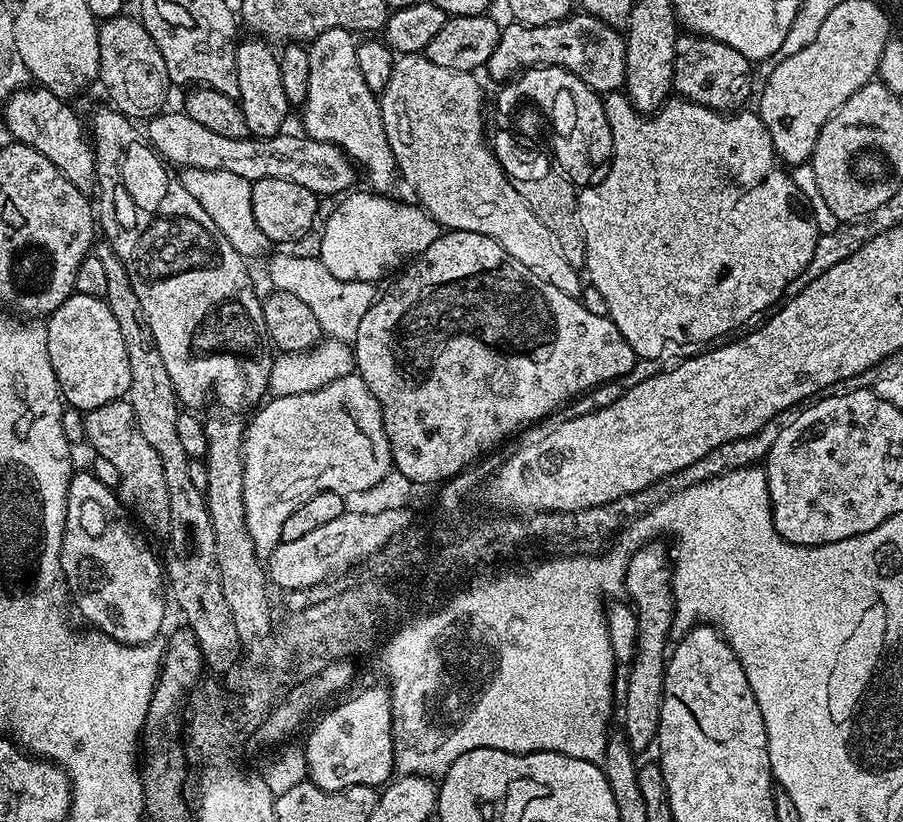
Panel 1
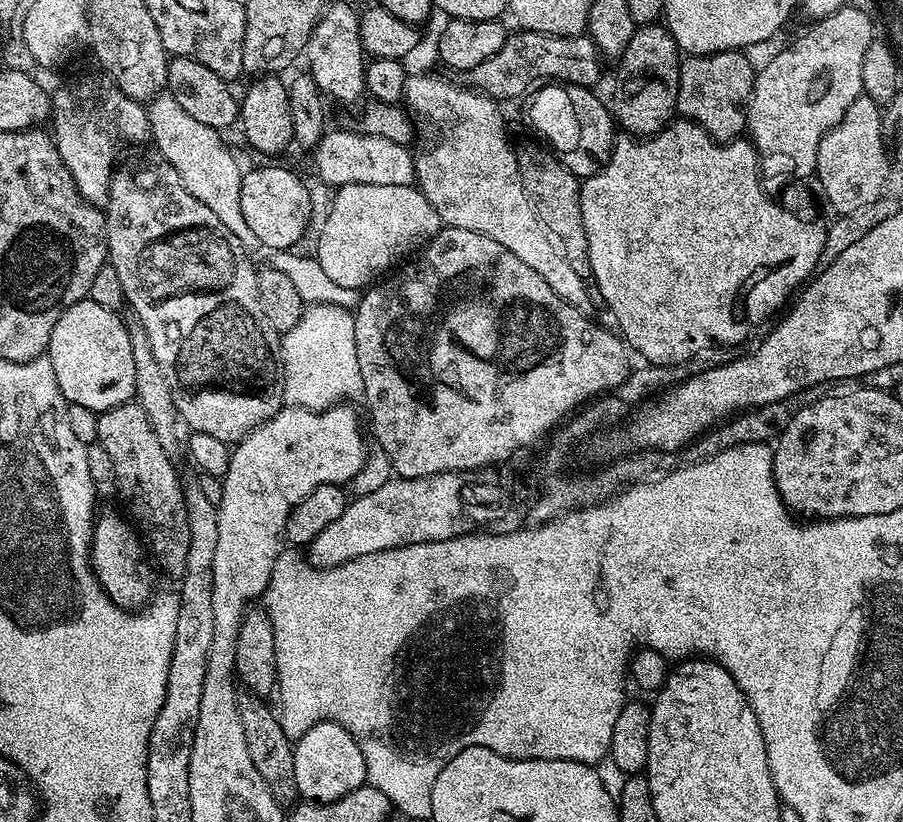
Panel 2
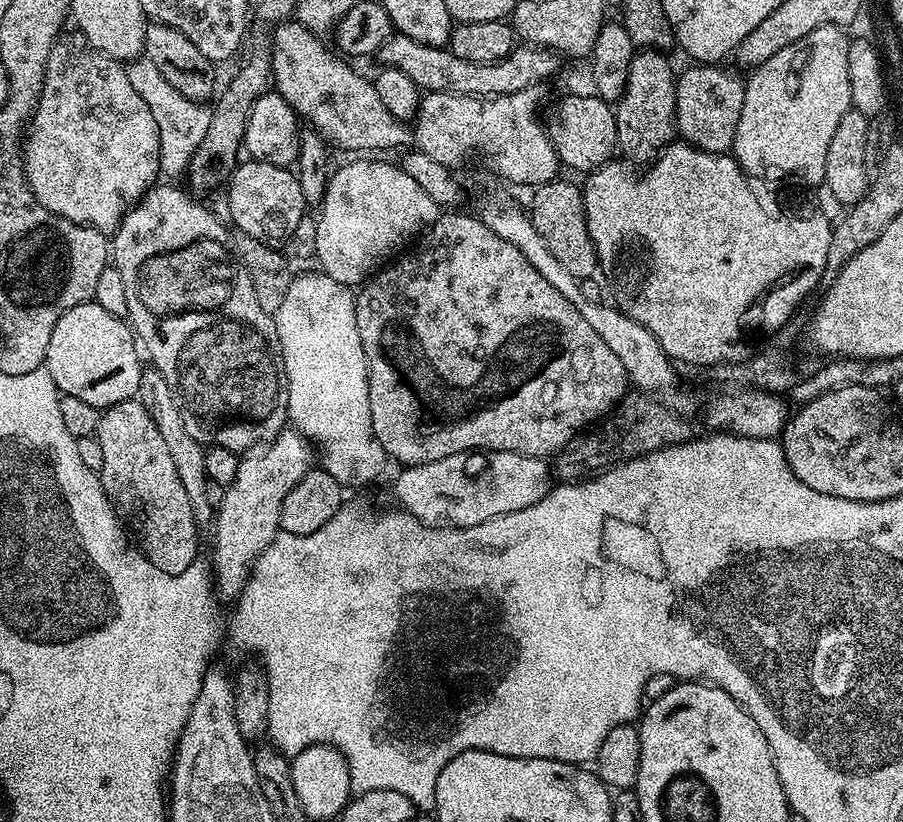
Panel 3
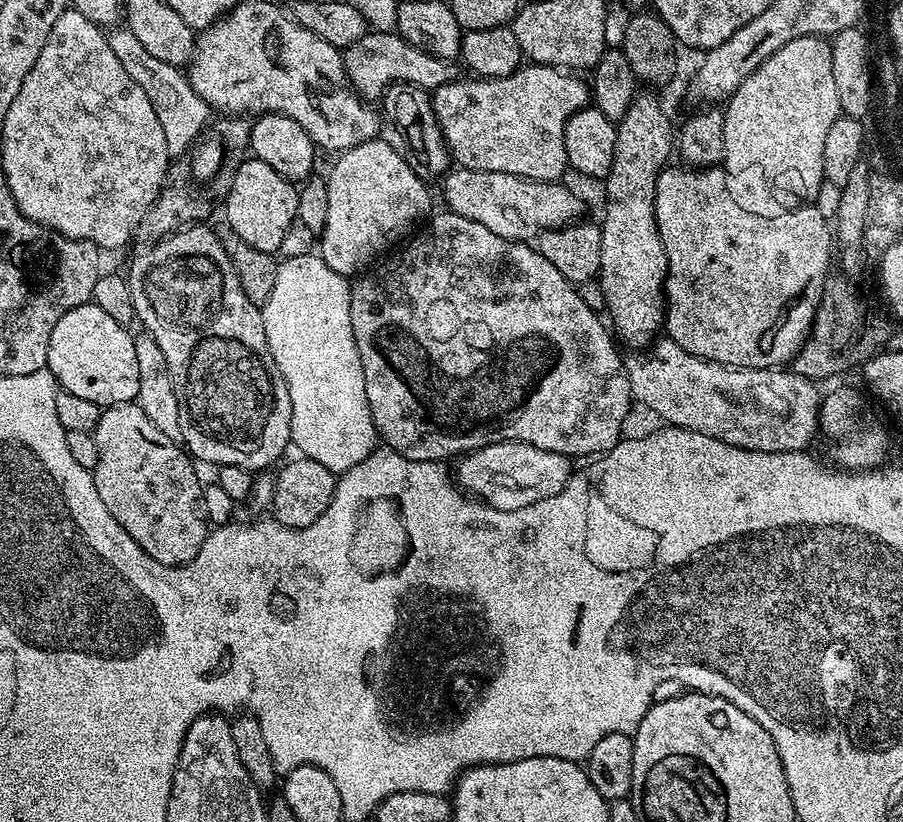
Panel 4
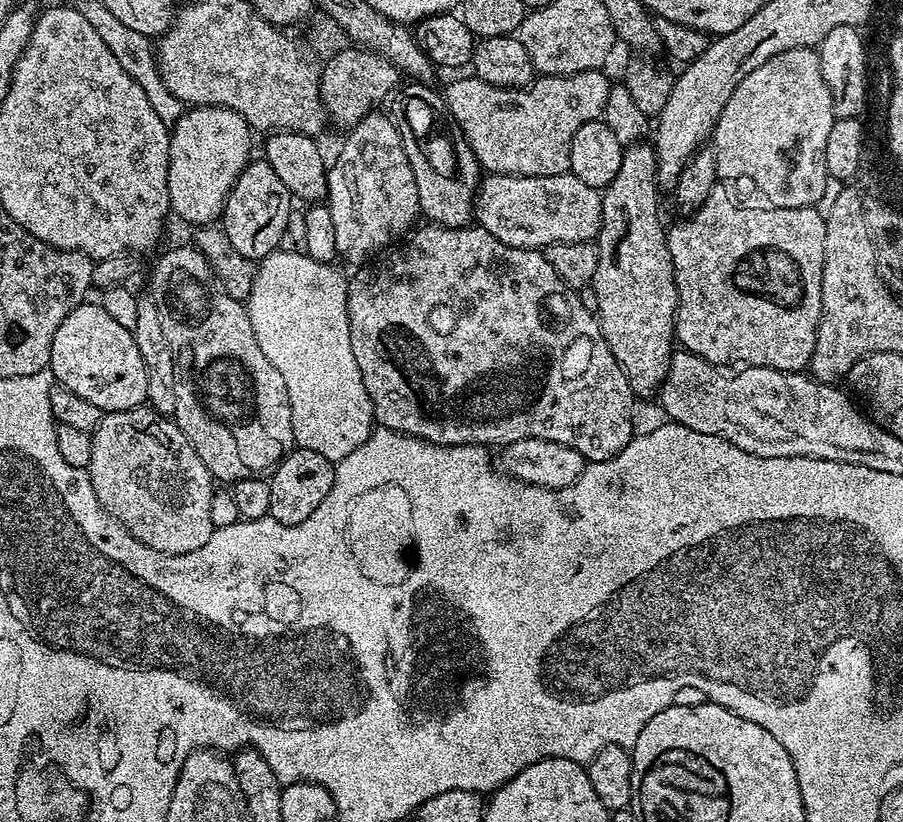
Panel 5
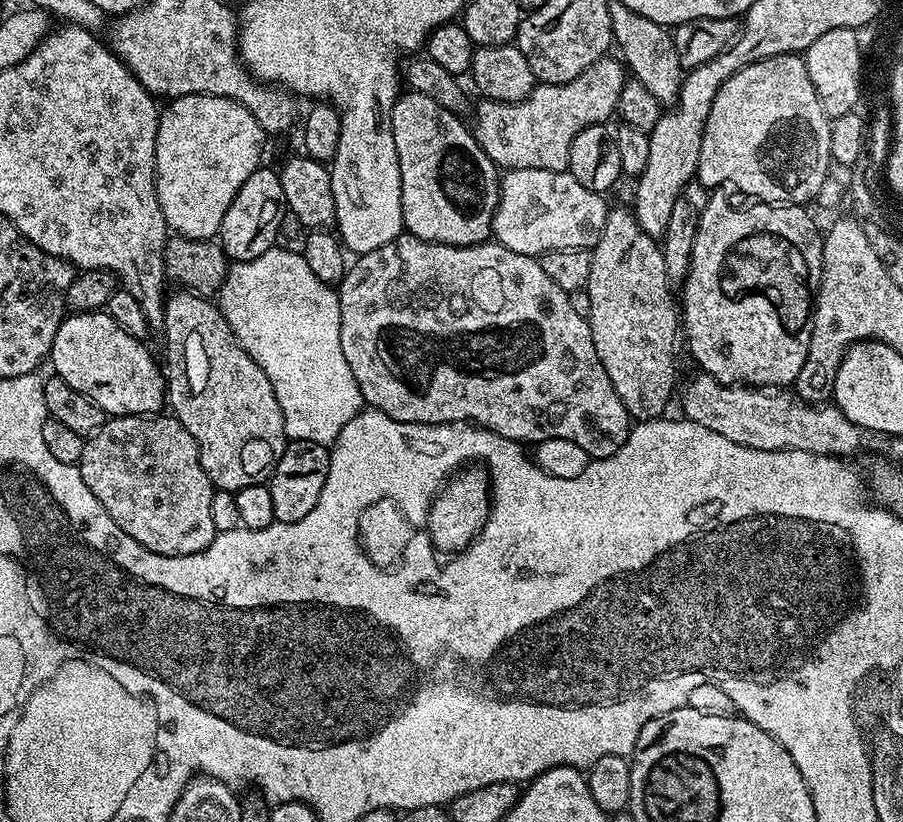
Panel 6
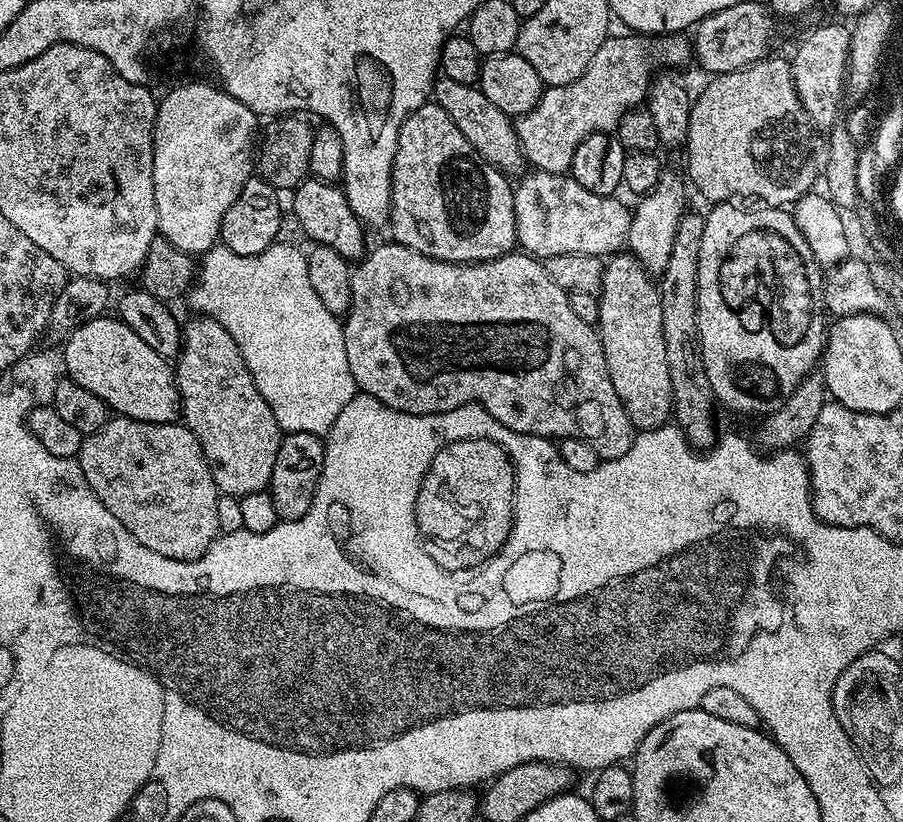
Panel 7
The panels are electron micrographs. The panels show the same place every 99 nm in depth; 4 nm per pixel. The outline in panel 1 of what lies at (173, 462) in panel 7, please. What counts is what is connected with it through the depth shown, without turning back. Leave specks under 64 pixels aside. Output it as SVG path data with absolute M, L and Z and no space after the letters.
M121 398L84 413L84 438L89 445L92 443L91 451L95 455L108 459L114 470L118 470L120 502L135 517L139 527L167 529L170 522L170 497L166 494L162 458L158 458L150 442L146 442L146 438L142 438L136 429L134 410L128 405L127 399Z

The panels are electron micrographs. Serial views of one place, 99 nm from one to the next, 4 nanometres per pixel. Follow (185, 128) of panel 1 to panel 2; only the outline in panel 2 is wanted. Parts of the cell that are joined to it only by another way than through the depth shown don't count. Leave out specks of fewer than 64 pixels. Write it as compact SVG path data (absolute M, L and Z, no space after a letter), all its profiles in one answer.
M363 130L356 132L325 131L324 137L316 143L312 156L312 168L316 176L324 184L332 184L333 189L347 184L369 184L370 186L406 186L416 184L416 162L414 152L407 144L390 142L390 138L375 136Z

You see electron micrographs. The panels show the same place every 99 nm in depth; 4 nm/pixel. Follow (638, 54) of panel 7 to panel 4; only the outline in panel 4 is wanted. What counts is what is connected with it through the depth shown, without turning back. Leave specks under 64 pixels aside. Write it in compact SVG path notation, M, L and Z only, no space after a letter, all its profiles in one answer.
M525 63L514 74L497 80L487 78L453 78L448 83L438 86L432 93L432 109L438 126L448 145L451 159L459 167L475 172L501 172L514 174L527 180L559 181L563 172L569 171L566 158L566 122L580 108L590 104L590 88L587 83L575 80L575 75L548 64Z

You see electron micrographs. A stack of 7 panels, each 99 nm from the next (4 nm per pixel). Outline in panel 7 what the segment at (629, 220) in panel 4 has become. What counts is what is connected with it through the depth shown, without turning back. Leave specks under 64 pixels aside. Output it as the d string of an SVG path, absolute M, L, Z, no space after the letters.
M616 254L604 265L598 293L598 335L614 382L614 394L622 402L633 429L663 428L673 419L670 362L666 362L666 334L662 326L662 302L657 281L631 254Z

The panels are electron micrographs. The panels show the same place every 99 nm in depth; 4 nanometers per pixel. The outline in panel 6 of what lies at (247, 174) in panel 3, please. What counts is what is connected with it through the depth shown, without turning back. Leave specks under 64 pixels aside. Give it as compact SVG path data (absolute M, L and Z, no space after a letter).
M261 166L242 182L234 202L226 210L226 218L222 218L222 226L218 233L218 243L223 248L229 261L239 262L253 260L266 250L270 250L278 238L278 226L282 226L282 218L286 211L284 191L279 171L274 167Z

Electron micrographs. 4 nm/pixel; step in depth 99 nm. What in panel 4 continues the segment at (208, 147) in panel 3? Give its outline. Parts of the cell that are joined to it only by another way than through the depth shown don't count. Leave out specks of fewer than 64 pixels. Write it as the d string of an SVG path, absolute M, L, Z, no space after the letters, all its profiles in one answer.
M224 118L221 120L224 121L220 124L218 136L223 143L226 159L223 166L218 170L218 174L207 183L194 182L191 163L180 158L173 159L168 165L168 173L164 179L160 197L152 204L150 211L144 215L144 220L139 226L138 240L141 240L141 245L157 244L160 240L173 236L175 232L180 232L183 228L208 222L208 219L212 216L212 211L215 208L217 211L218 206L223 205L230 186L234 182L236 165L245 159L246 153L249 151L248 135L252 133L252 125L244 118Z

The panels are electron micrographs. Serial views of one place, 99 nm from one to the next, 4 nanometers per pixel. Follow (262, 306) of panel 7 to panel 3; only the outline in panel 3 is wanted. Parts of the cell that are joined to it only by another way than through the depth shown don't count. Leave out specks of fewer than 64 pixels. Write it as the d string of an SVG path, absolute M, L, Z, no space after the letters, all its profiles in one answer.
M323 271L308 272L305 276L297 275L292 284L286 290L286 298L282 298L282 306L274 313L276 321L276 333L280 343L280 353L284 359L284 379L288 382L288 418L291 427L305 436L324 455L322 467L329 472L341 486L349 489L360 488L363 484L368 484L371 480L376 480L380 476L380 471L384 468L386 457L384 448L378 442L374 434L374 426L370 418L370 390L368 389L368 367L366 366L366 354L362 350L362 338L358 338L358 318L356 317L356 296L353 289L347 284L334 282L334 278L324 275Z

